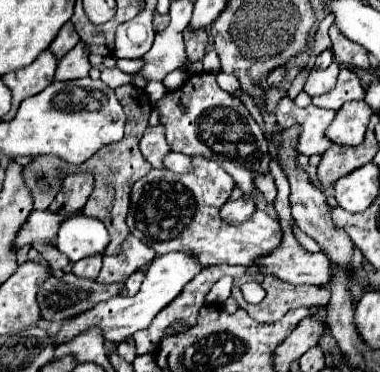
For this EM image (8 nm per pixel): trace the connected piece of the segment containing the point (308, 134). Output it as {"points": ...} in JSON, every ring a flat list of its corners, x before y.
{"points":[[282,98,276,108,276,122,278,130,284,130,284,122,294,122,300,126,296,152,304,156,322,154,326,148,330,148,330,142,324,136,324,130,334,120,336,112,330,112,326,108,318,108,310,104,308,108,296,108,290,98]]}

